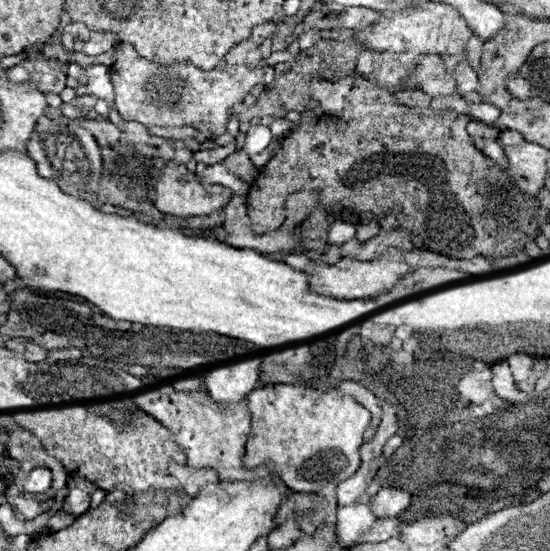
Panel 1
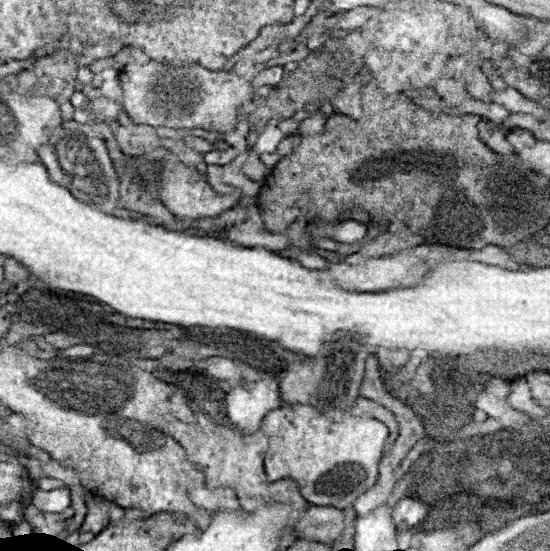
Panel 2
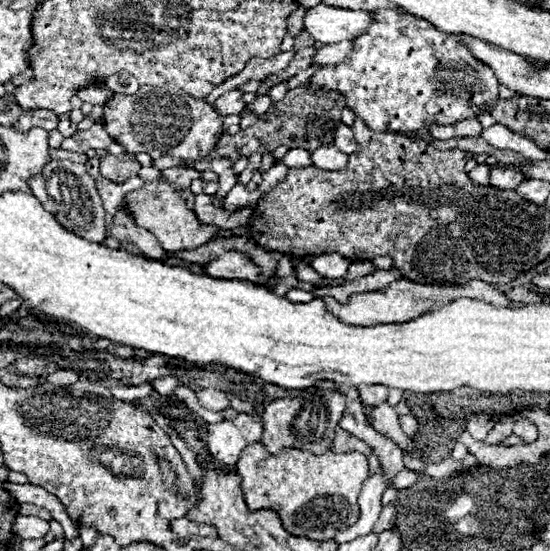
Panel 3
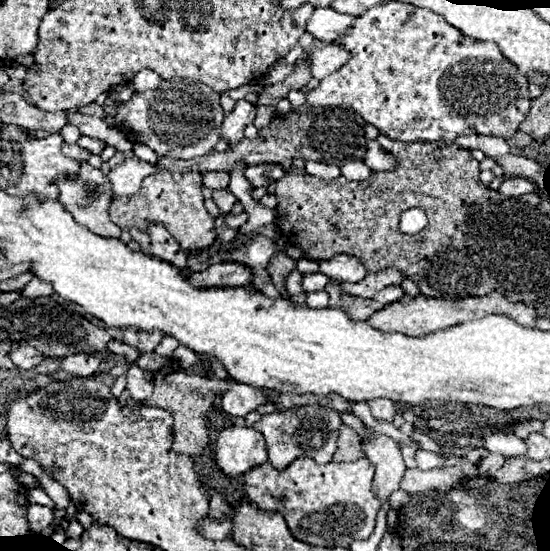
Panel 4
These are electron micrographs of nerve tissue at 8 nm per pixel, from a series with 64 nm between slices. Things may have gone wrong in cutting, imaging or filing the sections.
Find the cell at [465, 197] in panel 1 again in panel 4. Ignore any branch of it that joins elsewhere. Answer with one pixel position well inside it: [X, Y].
[478, 242]

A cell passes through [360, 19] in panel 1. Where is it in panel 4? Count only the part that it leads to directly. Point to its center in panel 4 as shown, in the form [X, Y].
[325, 61]

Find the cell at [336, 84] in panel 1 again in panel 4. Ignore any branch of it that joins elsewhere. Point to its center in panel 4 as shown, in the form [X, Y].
[379, 160]

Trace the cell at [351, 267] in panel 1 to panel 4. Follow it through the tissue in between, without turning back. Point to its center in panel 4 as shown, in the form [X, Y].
[415, 317]

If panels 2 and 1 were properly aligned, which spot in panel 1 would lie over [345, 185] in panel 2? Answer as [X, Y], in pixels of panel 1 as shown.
[335, 186]

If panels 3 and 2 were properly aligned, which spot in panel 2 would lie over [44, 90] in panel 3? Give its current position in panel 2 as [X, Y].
[56, 64]

